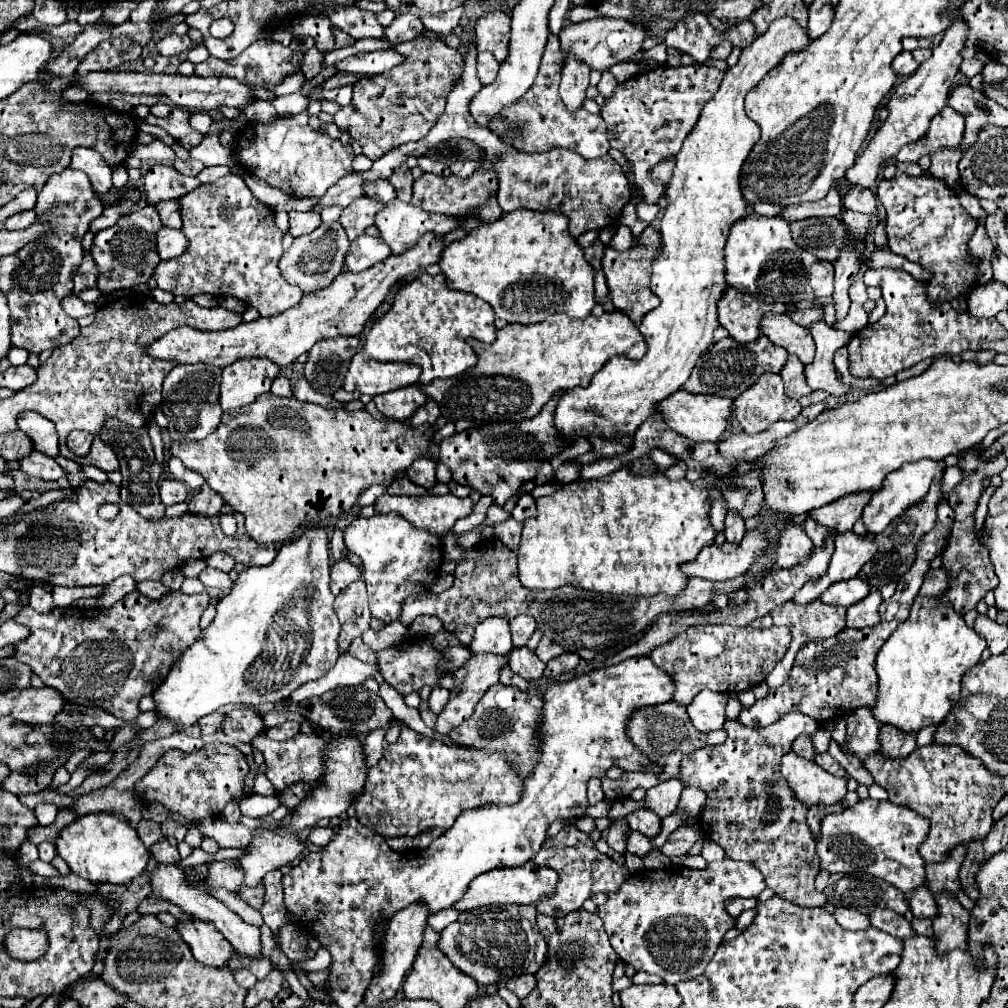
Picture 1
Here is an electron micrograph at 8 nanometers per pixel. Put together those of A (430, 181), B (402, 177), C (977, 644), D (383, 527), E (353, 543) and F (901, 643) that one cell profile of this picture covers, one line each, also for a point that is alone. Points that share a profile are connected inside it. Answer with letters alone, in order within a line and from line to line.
A
B
C F
D E

